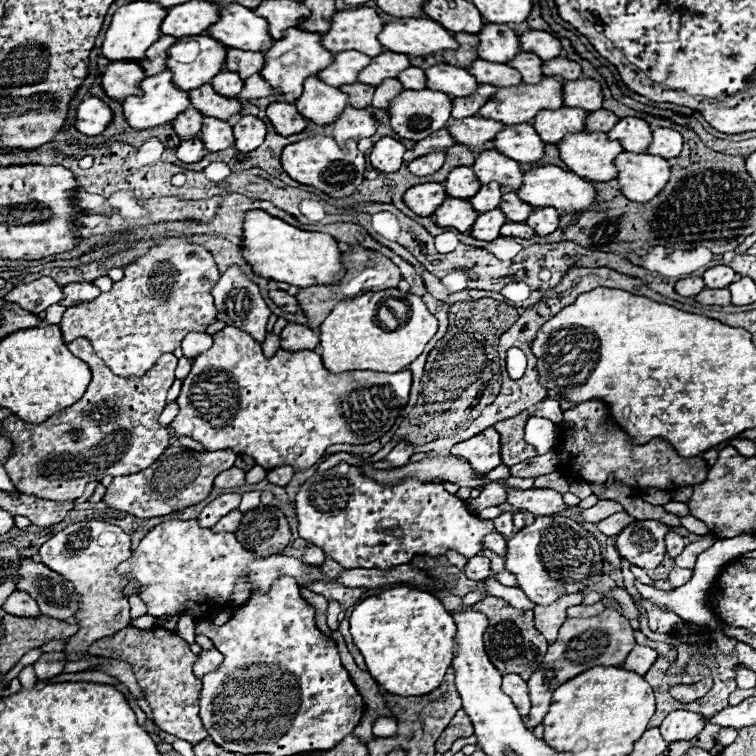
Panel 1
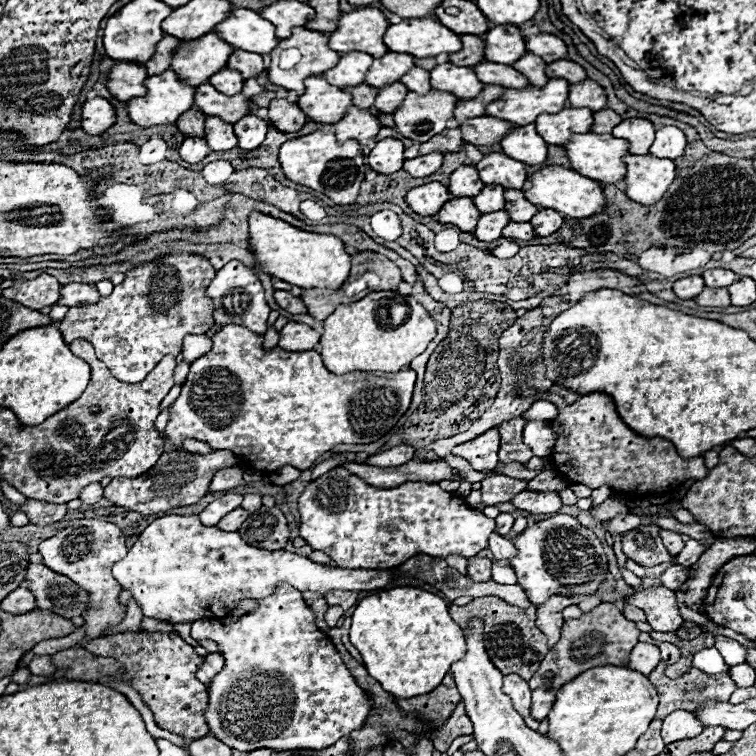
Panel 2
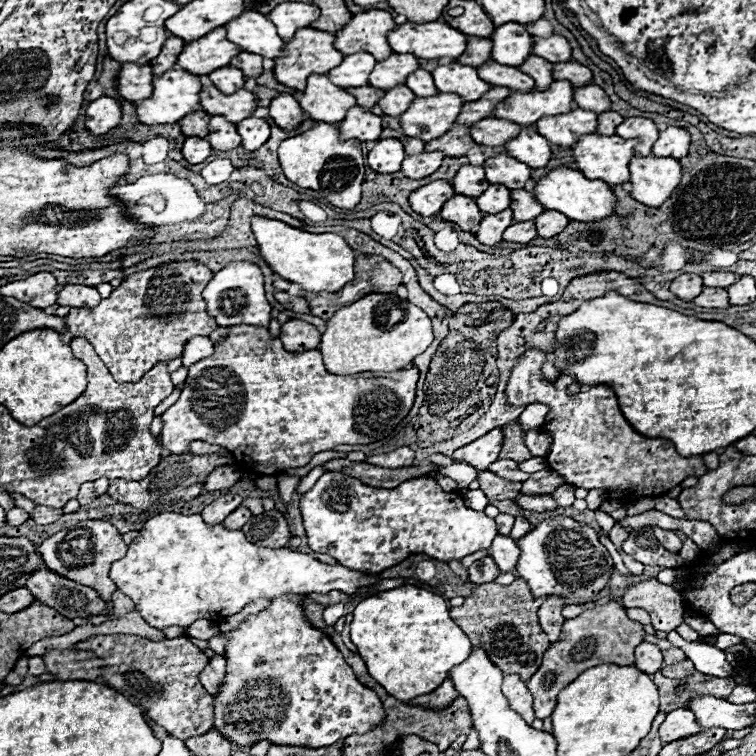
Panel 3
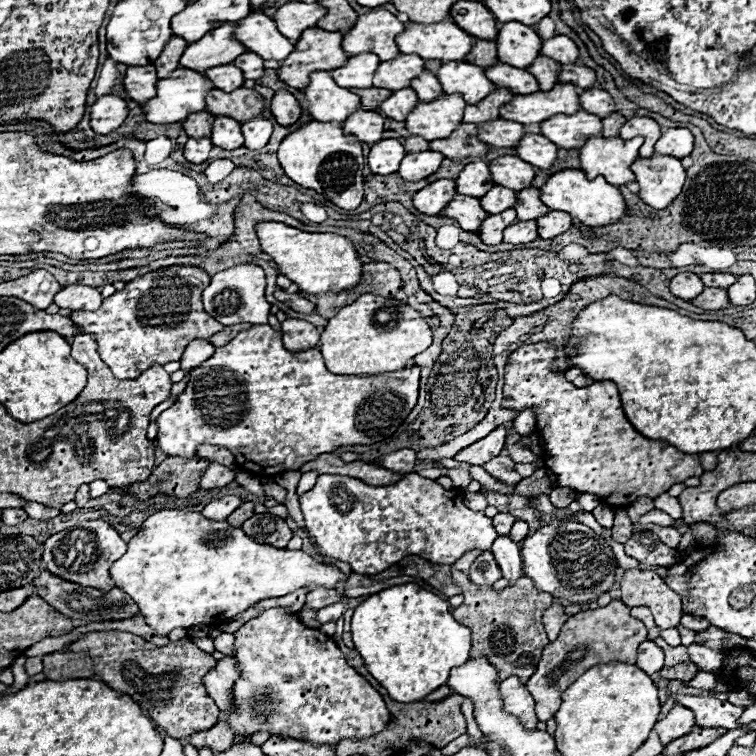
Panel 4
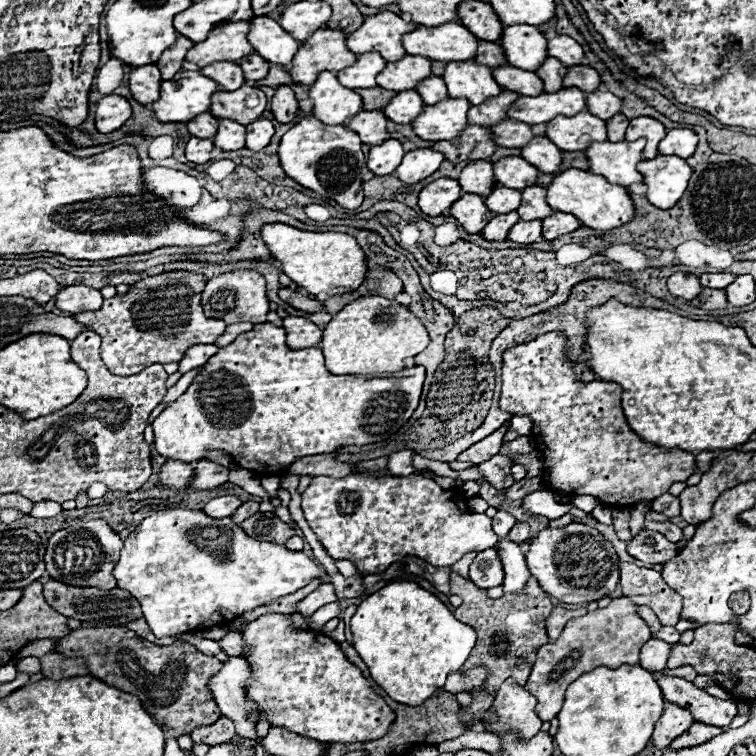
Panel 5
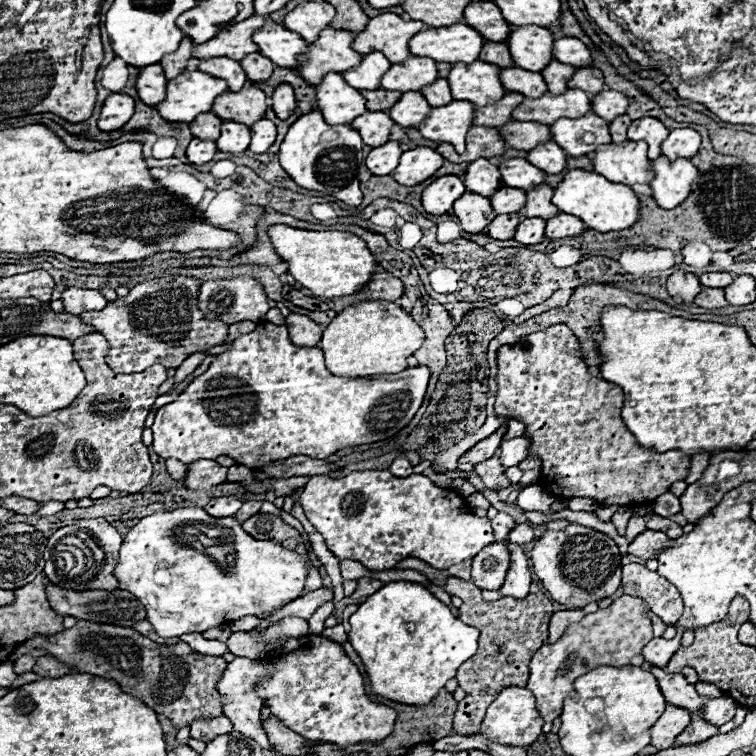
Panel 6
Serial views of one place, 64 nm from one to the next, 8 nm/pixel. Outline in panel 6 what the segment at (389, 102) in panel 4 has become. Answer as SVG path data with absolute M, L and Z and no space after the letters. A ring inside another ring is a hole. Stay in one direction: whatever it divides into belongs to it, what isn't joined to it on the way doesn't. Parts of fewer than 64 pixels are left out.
M416 92L416 94L402 94L400 100L388 110L388 114L400 126L418 126L428 114L428 110L430 110L428 102L424 102L424 96Z

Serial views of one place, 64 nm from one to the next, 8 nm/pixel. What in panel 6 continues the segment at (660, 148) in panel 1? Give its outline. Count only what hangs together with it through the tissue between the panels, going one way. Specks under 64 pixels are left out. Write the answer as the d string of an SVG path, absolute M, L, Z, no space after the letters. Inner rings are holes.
M676 128L668 134L660 148L668 158L692 158L700 148L700 134L692 128Z

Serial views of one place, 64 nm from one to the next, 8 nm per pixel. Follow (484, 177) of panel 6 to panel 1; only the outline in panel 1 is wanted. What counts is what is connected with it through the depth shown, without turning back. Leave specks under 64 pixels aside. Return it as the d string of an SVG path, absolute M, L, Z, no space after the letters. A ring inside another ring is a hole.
M458 166L446 176L444 188L450 198L470 198L480 188L480 182L476 182L476 176L468 166Z

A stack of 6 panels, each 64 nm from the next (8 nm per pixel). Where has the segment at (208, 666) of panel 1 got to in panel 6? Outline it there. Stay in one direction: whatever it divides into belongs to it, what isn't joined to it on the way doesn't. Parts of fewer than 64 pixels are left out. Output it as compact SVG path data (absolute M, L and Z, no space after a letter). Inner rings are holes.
M236 656L232 662L228 662L224 674L220 676L216 688L222 696L222 710L224 710L224 716L228 716L232 722L234 722L234 730L256 740L264 750L270 750L268 746L268 738L266 738L266 732L260 724L260 708L262 708L262 700L254 694L254 682L262 676L268 676L272 674L270 666L264 666L256 660L250 660L250 658L242 658L242 656Z

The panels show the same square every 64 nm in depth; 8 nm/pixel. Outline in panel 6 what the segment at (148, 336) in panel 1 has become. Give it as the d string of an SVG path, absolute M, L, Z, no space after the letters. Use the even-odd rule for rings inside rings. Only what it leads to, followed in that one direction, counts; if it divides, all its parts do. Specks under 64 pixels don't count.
M162 276L136 284L128 296L118 296L104 310L80 314L84 324L96 326L108 340L106 364L116 374L134 374L152 364L178 368L190 354L222 344L228 324L210 322L198 310L200 280L188 276ZM180 340L180 342L178 342Z

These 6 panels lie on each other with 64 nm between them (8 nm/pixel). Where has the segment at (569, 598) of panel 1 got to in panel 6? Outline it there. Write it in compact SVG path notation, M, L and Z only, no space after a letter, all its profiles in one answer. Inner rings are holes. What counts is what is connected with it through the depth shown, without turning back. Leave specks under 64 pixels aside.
M558 610L558 612L554 612L550 618L550 642L556 642L564 634L564 630L572 622L580 622L580 618L584 618L582 610Z

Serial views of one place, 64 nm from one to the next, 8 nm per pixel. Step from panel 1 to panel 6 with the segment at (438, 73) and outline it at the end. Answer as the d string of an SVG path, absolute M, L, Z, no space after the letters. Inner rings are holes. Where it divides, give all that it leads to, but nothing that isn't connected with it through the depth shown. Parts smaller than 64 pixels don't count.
M480 60L472 64L464 62L452 64L450 74L446 78L452 90L452 98L468 100L476 106L486 106L500 100L506 94L506 90L504 86L500 86L498 72L500 72L498 66Z

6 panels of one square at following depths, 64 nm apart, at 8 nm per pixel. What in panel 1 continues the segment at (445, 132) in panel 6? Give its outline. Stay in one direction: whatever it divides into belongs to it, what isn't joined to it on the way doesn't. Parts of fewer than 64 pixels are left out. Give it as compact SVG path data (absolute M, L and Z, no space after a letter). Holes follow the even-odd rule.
M424 88L424 90L404 90L390 102L390 108L388 108L390 126L398 136L418 142L418 140L430 136L430 132L436 132L446 124L446 120L450 118L450 108L452 108L450 100L452 98L448 98L446 94L436 94L428 88Z

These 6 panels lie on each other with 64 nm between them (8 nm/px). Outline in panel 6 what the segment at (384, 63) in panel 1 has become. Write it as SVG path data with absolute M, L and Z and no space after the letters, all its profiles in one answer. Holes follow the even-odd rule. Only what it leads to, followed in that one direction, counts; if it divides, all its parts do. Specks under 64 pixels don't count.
M412 56L404 62L392 64L390 70L382 76L380 84L384 90L408 92L408 90L422 90L424 86L432 84L438 78L436 62L432 58Z

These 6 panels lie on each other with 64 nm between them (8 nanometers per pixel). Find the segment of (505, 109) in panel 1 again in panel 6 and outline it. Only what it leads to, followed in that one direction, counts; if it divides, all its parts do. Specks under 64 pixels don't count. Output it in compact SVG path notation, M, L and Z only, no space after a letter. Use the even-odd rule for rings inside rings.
M568 88L564 94L544 94L544 98L524 98L512 112L514 120L540 122L550 126L558 118L578 118L588 114L588 94Z

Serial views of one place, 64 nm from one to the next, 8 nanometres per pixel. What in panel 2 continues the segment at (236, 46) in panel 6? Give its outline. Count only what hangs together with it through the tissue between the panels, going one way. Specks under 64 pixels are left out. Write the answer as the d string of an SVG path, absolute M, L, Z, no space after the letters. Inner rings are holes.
M204 34L196 40L182 42L172 56L172 70L188 86L204 84L216 70L224 68L234 48L220 42L216 34Z

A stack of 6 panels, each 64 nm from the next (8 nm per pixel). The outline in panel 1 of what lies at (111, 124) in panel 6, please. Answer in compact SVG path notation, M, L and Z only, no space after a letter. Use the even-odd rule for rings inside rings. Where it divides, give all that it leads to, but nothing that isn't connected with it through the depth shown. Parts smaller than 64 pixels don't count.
M86 98L76 106L74 126L84 136L98 136L112 120L112 110L98 98Z

